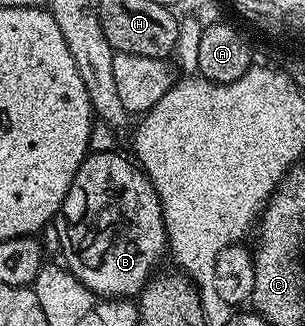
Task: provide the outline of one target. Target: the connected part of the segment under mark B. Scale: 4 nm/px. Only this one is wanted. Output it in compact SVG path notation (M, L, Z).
M101 150L99 152L89 153L83 164L78 168L74 180L70 184L70 192L66 192L66 200L60 206L58 223L60 222L60 250L64 253L62 259L63 265L69 274L72 274L86 288L90 288L95 294L106 298L115 298L117 300L128 300L133 296L139 295L140 291L148 285L150 279L157 273L156 265L160 262L160 257L166 254L168 244L168 233L164 230L164 217L162 216L162 204L160 197L152 182L148 179L147 174L140 169L139 165L131 157L123 158L122 155L116 154L112 150Z

